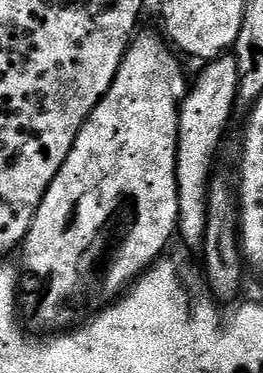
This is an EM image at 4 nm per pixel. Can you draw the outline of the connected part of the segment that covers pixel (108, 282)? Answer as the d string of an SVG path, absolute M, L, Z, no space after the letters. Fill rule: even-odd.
M145 34L134 37L130 41L128 50L121 57L119 70L109 91L99 100L99 104L91 112L91 116L81 126L79 136L55 180L47 188L31 226L25 234L25 239L20 243L22 271L29 273L29 282L35 289L41 290L41 307L37 310L37 322L49 328L69 328L78 320L92 315L94 312L106 307L114 301L132 283L141 277L154 262L166 253L165 245L177 234L177 216L179 214L179 192L177 191L177 133L179 132L179 93L177 85L181 82L181 66L173 59L174 51L160 37Z

